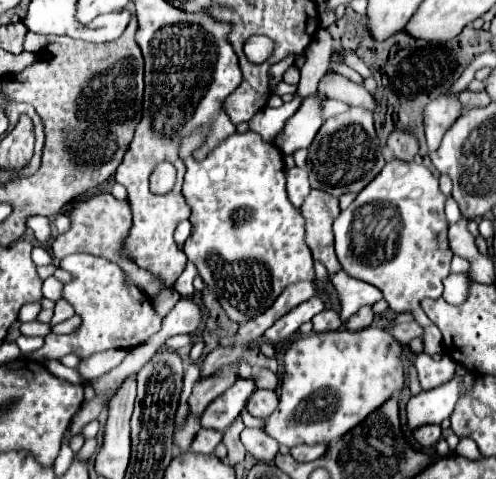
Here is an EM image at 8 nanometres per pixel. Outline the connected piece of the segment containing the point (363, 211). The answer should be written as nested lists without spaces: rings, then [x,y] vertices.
[[[391,159],[333,223],[335,251],[343,271],[381,289],[393,313],[413,313],[424,327],[424,353],[431,356],[444,351],[442,334],[419,303],[425,297],[441,297],[443,279],[449,275],[453,253],[447,243],[445,201],[439,181],[427,167]]]

